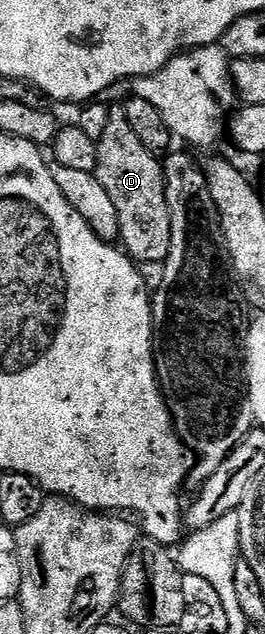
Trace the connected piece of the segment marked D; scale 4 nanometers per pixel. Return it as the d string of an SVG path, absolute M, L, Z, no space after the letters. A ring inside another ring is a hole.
M122 105L110 107L109 122L105 133L97 143L97 164L94 168L95 179L109 192L113 208L117 208L119 221L118 241L128 258L136 264L155 262L161 264L169 256L171 243L171 221L169 204L165 204L165 184L160 159L151 153L129 128Z

